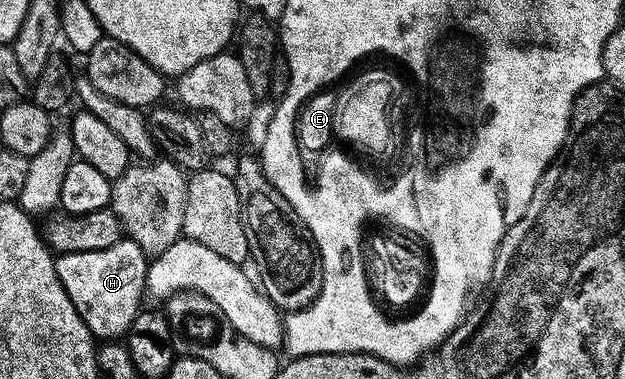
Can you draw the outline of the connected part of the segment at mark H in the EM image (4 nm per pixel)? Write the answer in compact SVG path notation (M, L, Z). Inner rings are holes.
M124 241L105 249L105 253L73 253L60 255L55 268L69 293L69 301L81 313L85 325L99 341L119 341L131 330L140 311L144 310L147 292L149 257L141 245ZM107 339L107 340L103 340Z

